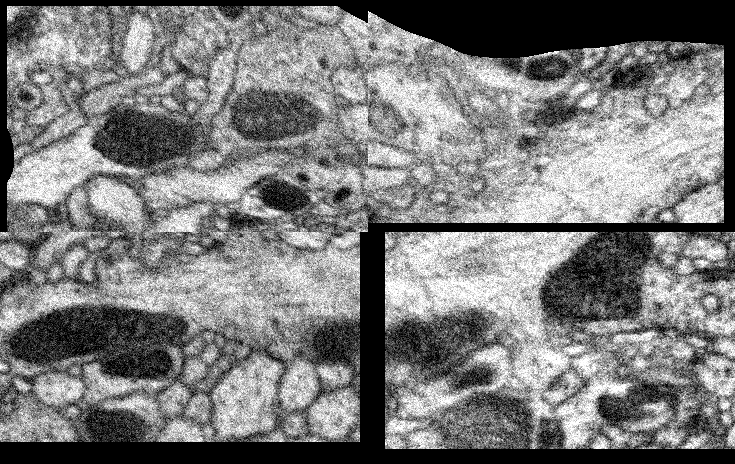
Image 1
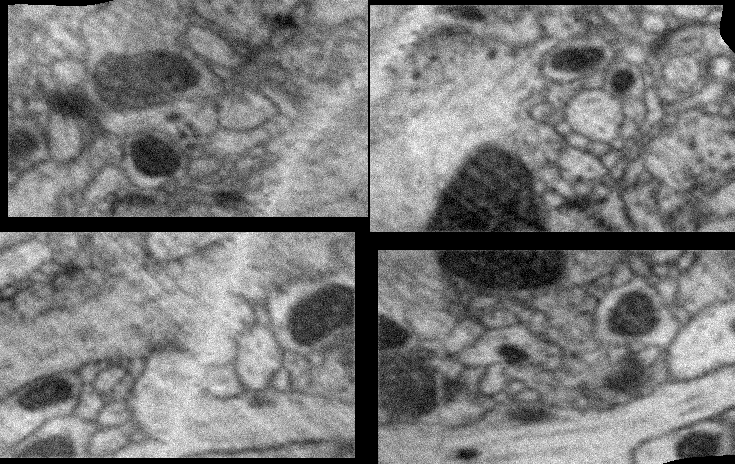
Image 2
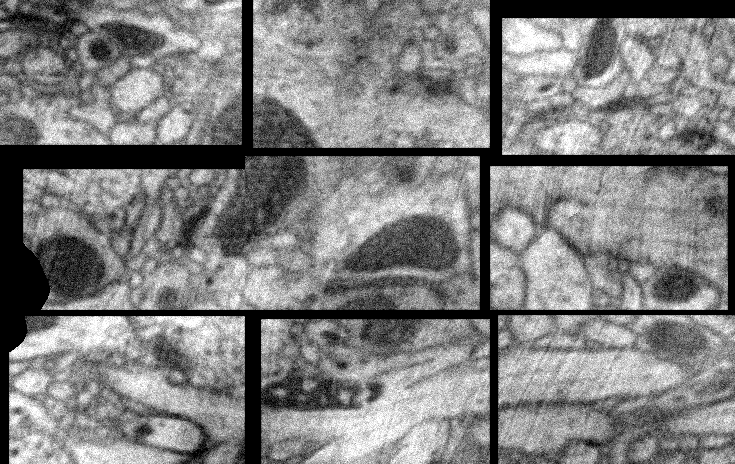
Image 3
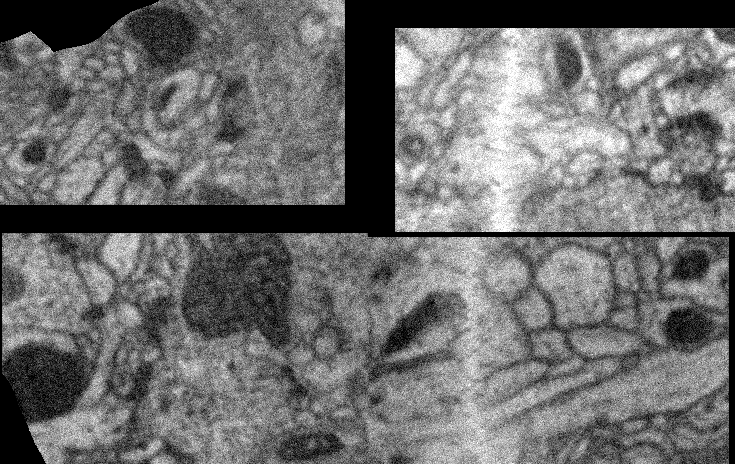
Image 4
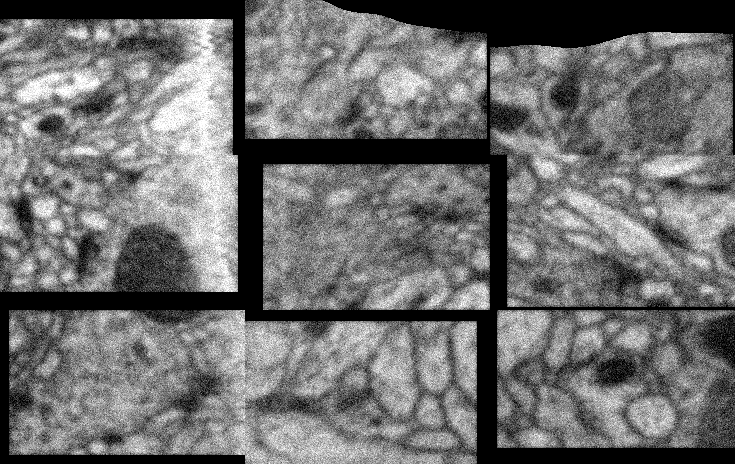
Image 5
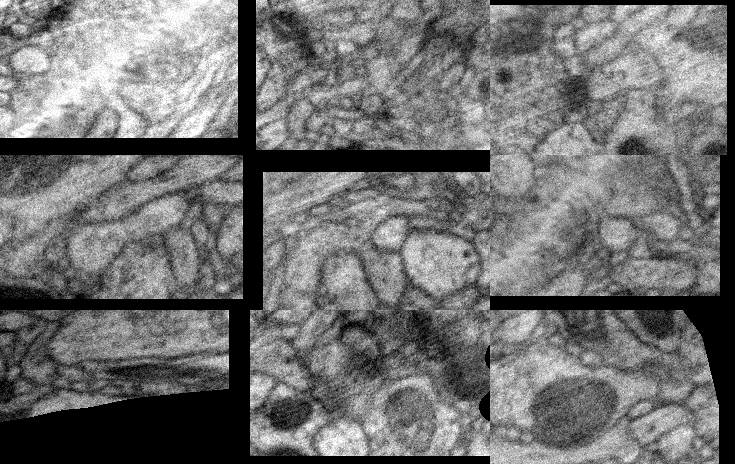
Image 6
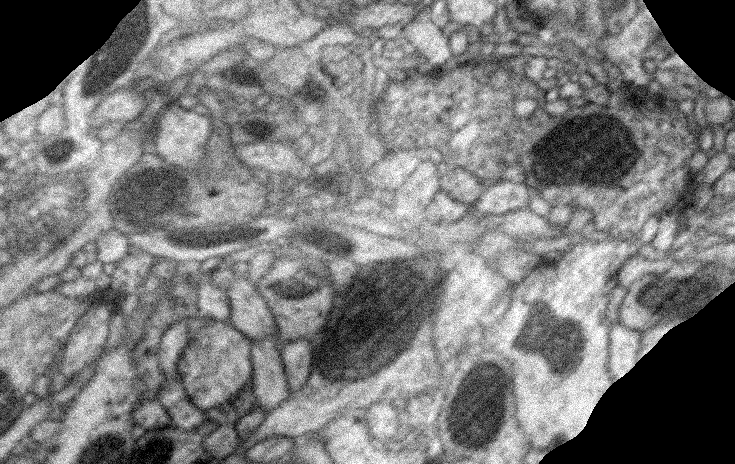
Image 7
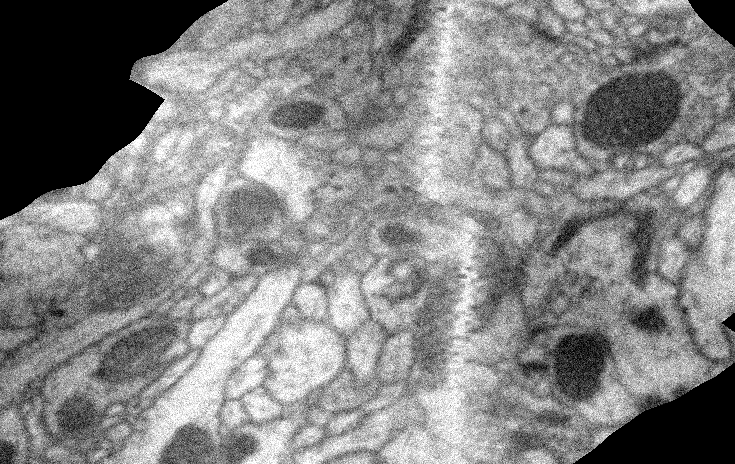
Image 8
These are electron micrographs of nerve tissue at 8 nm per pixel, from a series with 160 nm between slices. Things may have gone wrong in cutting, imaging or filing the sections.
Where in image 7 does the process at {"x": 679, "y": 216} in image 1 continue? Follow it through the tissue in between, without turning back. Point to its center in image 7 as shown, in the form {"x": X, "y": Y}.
{"x": 476, "y": 4}

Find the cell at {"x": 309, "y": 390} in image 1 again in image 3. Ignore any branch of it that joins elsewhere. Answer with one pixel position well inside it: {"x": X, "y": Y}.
{"x": 507, "y": 290}

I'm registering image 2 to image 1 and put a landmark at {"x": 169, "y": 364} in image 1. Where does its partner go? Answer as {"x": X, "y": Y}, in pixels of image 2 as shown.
{"x": 73, "y": 397}

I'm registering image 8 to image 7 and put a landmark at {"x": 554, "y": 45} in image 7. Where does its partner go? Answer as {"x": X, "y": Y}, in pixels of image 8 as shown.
{"x": 604, "y": 0}

